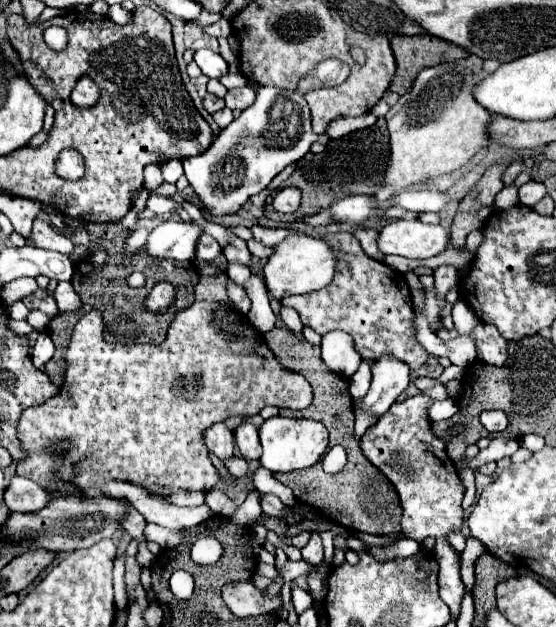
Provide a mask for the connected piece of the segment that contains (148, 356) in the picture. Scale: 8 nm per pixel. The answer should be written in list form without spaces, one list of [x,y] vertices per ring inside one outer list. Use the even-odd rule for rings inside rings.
[[[222,273],[220,277],[202,275],[200,283],[196,285],[196,301],[188,309],[176,313],[166,341],[160,345],[106,343],[102,337],[104,321],[100,311],[86,313],[78,321],[70,347],[66,351],[68,369],[64,385],[60,387],[60,395],[48,399],[42,405],[28,407],[20,417],[18,441],[26,451],[26,459],[18,463],[18,475],[36,481],[42,487],[56,481],[72,483],[74,487],[78,487],[78,491],[100,487],[110,479],[122,479],[128,483],[136,483],[140,479],[140,485],[156,493],[158,489],[210,491],[218,483],[220,475],[208,457],[208,449],[202,443],[204,429],[228,417],[256,415],[266,405],[274,405],[278,409],[306,409],[312,401],[310,383],[292,371],[284,371],[258,333],[248,329],[246,337],[230,341],[224,339],[220,331],[216,331],[212,307],[216,303],[230,307],[226,295],[226,279],[226,273]],[[184,373],[198,377],[200,389],[194,399],[182,399],[172,391],[174,379]],[[54,441],[64,443],[64,451],[48,453],[46,447]]]

